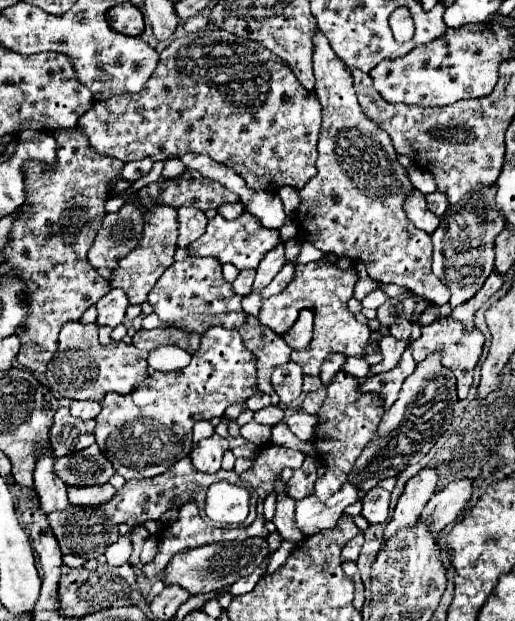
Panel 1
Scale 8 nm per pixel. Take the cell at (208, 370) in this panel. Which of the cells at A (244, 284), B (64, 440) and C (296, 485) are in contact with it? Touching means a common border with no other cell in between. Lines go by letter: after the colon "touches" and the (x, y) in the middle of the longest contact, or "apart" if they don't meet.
A: apart
B: touches (94, 430)
C: apart

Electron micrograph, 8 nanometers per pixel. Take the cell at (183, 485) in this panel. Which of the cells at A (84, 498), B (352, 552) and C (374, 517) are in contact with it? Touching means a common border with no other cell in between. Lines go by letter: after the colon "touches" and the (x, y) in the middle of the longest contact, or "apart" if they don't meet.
A: touches (94, 505)
B: apart
C: apart

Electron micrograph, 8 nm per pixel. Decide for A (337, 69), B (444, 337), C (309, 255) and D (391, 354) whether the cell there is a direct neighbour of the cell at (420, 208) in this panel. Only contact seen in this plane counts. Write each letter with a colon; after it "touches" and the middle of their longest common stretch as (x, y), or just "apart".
A: touches (409, 219)
B: apart
C: apart
D: apart

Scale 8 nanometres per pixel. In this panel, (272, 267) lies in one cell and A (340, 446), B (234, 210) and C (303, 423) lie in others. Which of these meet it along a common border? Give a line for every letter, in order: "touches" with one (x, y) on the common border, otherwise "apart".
A: apart
B: apart
C: apart

